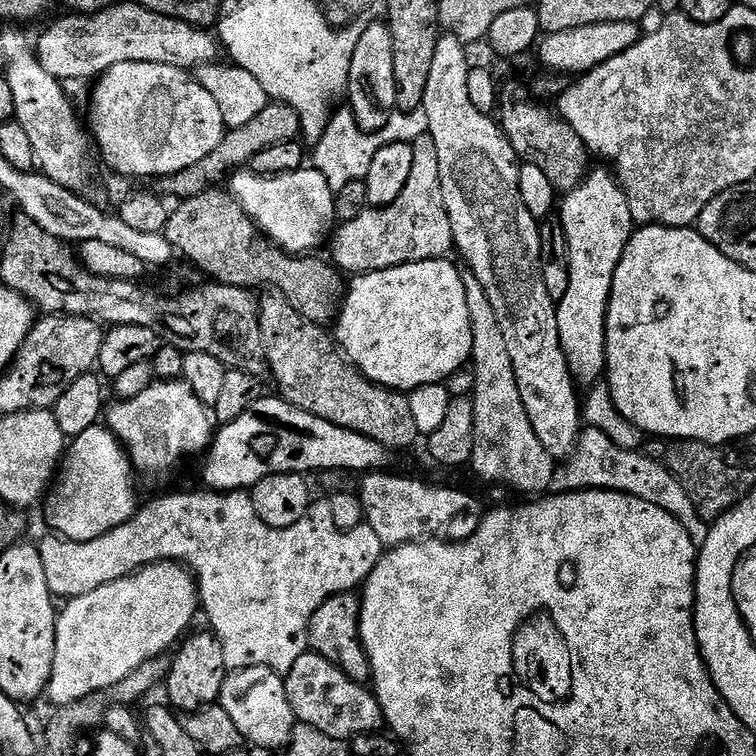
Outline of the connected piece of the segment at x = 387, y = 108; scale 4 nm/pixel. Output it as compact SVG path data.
M387 23L372 24L365 27L358 38L358 46L354 46L354 58L350 58L350 78L346 104L351 109L357 125L364 132L378 132L390 121L396 106L396 83L394 82L394 42L390 38Z

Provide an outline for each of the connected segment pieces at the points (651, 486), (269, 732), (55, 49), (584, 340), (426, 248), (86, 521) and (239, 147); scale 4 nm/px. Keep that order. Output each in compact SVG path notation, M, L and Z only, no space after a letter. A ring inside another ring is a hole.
M589 427L581 431L571 456L557 467L556 477L552 479L551 491L553 493L582 492L586 488L597 488L603 492L628 492L634 498L642 498L642 502L654 502L654 506L662 506L666 514L682 522L686 534L690 534L690 542L694 542L697 550L706 542L709 521L705 520L690 502L690 496L686 494L676 475L669 470L667 463L651 460L643 454L622 455L622 449L614 446L614 442L606 438L606 434L602 434L597 428Z
M268 667L242 668L229 673L220 691L219 705L230 715L247 743L260 748L283 749L296 725L286 696L283 677Z
M114 2L109 8L91 14L67 14L56 20L35 41L36 55L40 65L54 79L95 81L110 66L122 62L154 62L185 70L195 70L204 64L217 63L218 40L211 31L195 24L187 24L178 18L146 10L138 2L120 4Z
M604 168L589 171L584 181L563 197L558 208L558 219L566 230L566 242L570 246L570 286L566 289L566 298L556 305L558 338L572 379L584 386L595 385L599 381L596 379L599 376L601 379L606 372L608 299L614 270L618 270L618 262L622 262L622 254L634 231L628 196L620 189L615 175Z
M424 135L411 145L414 167L402 194L398 194L390 206L368 208L358 218L341 223L335 229L331 259L341 273L381 272L403 264L438 260L453 251L450 214L446 214L446 202L442 198L442 174L438 174L438 149L434 146L434 138Z
M104 426L85 430L67 445L62 467L54 480L54 490L49 491L43 501L44 520L52 527L49 529L55 530L63 539L90 542L136 515L135 478L132 462L124 445L116 439L116 433Z
M269 102L266 110L262 110L258 118L246 122L246 126L227 129L222 142L218 142L218 146L214 146L214 150L210 150L210 154L206 154L202 162L186 166L186 170L178 170L173 176L163 177L162 184L165 188L163 191L169 197L176 196L177 201L194 198L194 194L202 194L209 188L223 185L223 180L225 183L232 173L247 169L252 163L254 154L262 154L262 150L267 150L270 146L279 146L282 142L297 142L300 139L300 119L295 110L288 104Z

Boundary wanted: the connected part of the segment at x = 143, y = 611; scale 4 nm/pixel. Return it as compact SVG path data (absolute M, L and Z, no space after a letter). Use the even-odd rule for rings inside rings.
M159 560L157 564L148 564L114 582L98 584L94 590L73 596L65 604L68 605L59 609L56 618L54 670L46 691L47 699L52 699L56 706L73 704L76 700L93 696L95 692L107 693L115 689L122 678L134 674L138 666L163 657L164 651L168 647L171 649L193 627L192 619L196 612L198 616L200 608L200 593L195 576L183 564L175 560Z

